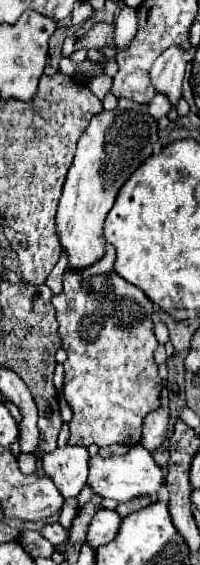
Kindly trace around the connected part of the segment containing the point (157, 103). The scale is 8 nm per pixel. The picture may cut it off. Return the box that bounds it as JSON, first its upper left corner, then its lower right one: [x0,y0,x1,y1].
[150,92,172,118]

